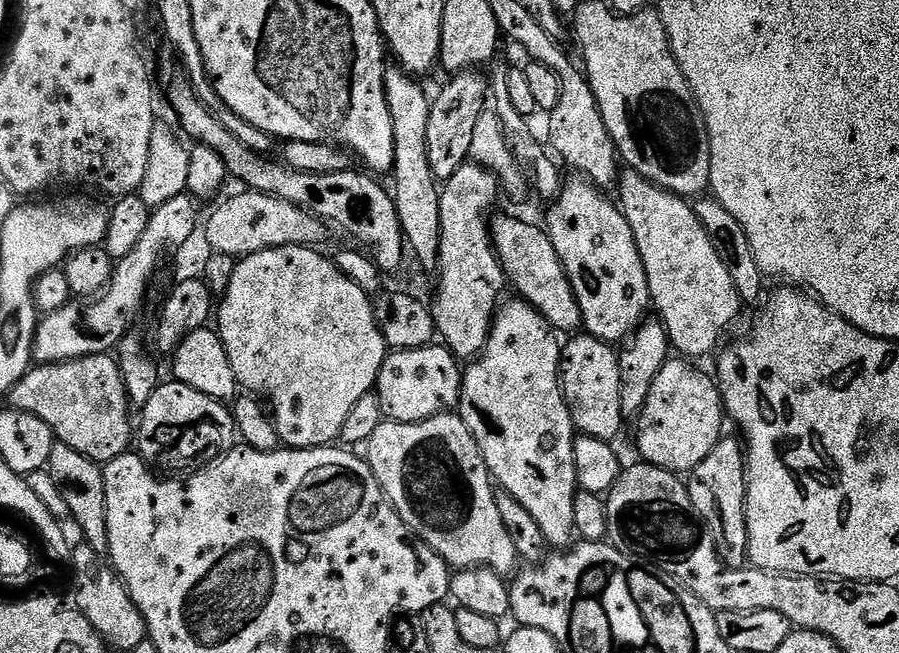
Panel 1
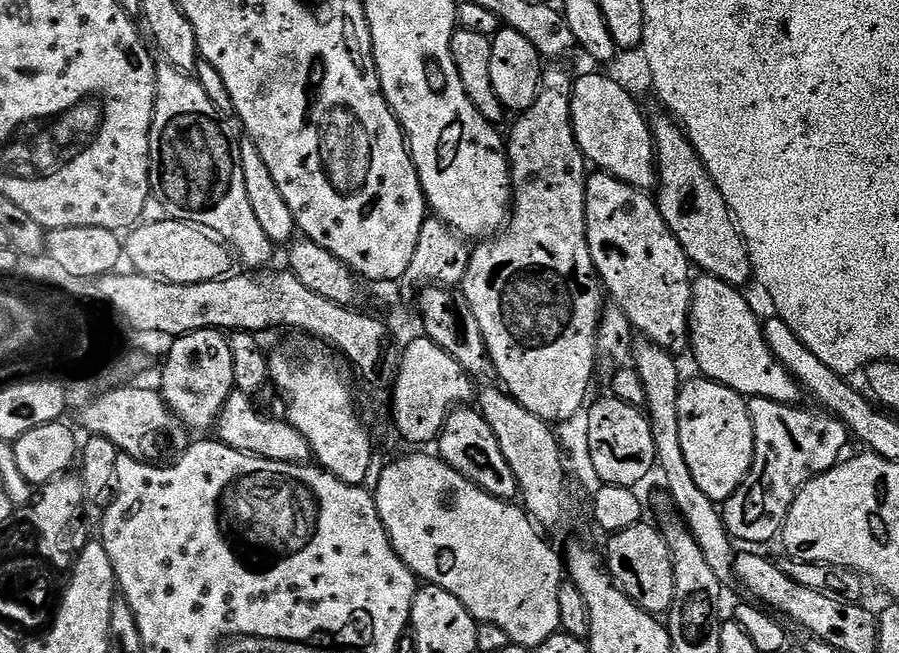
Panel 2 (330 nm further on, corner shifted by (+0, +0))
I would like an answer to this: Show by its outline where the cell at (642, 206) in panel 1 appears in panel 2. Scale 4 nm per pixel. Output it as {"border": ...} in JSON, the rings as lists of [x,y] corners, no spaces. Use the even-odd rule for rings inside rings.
{"border":[[[700,274],[692,282],[692,313],[688,330],[690,333],[690,353],[700,367],[701,377],[713,380],[716,384],[734,390],[739,396],[751,398],[770,398],[774,402],[782,402],[793,406],[801,403],[802,389],[800,383],[794,379],[774,358],[770,346],[764,340],[764,329],[761,317],[756,317],[754,309],[748,305],[745,293],[739,288],[730,286],[718,278],[707,274]]]}

